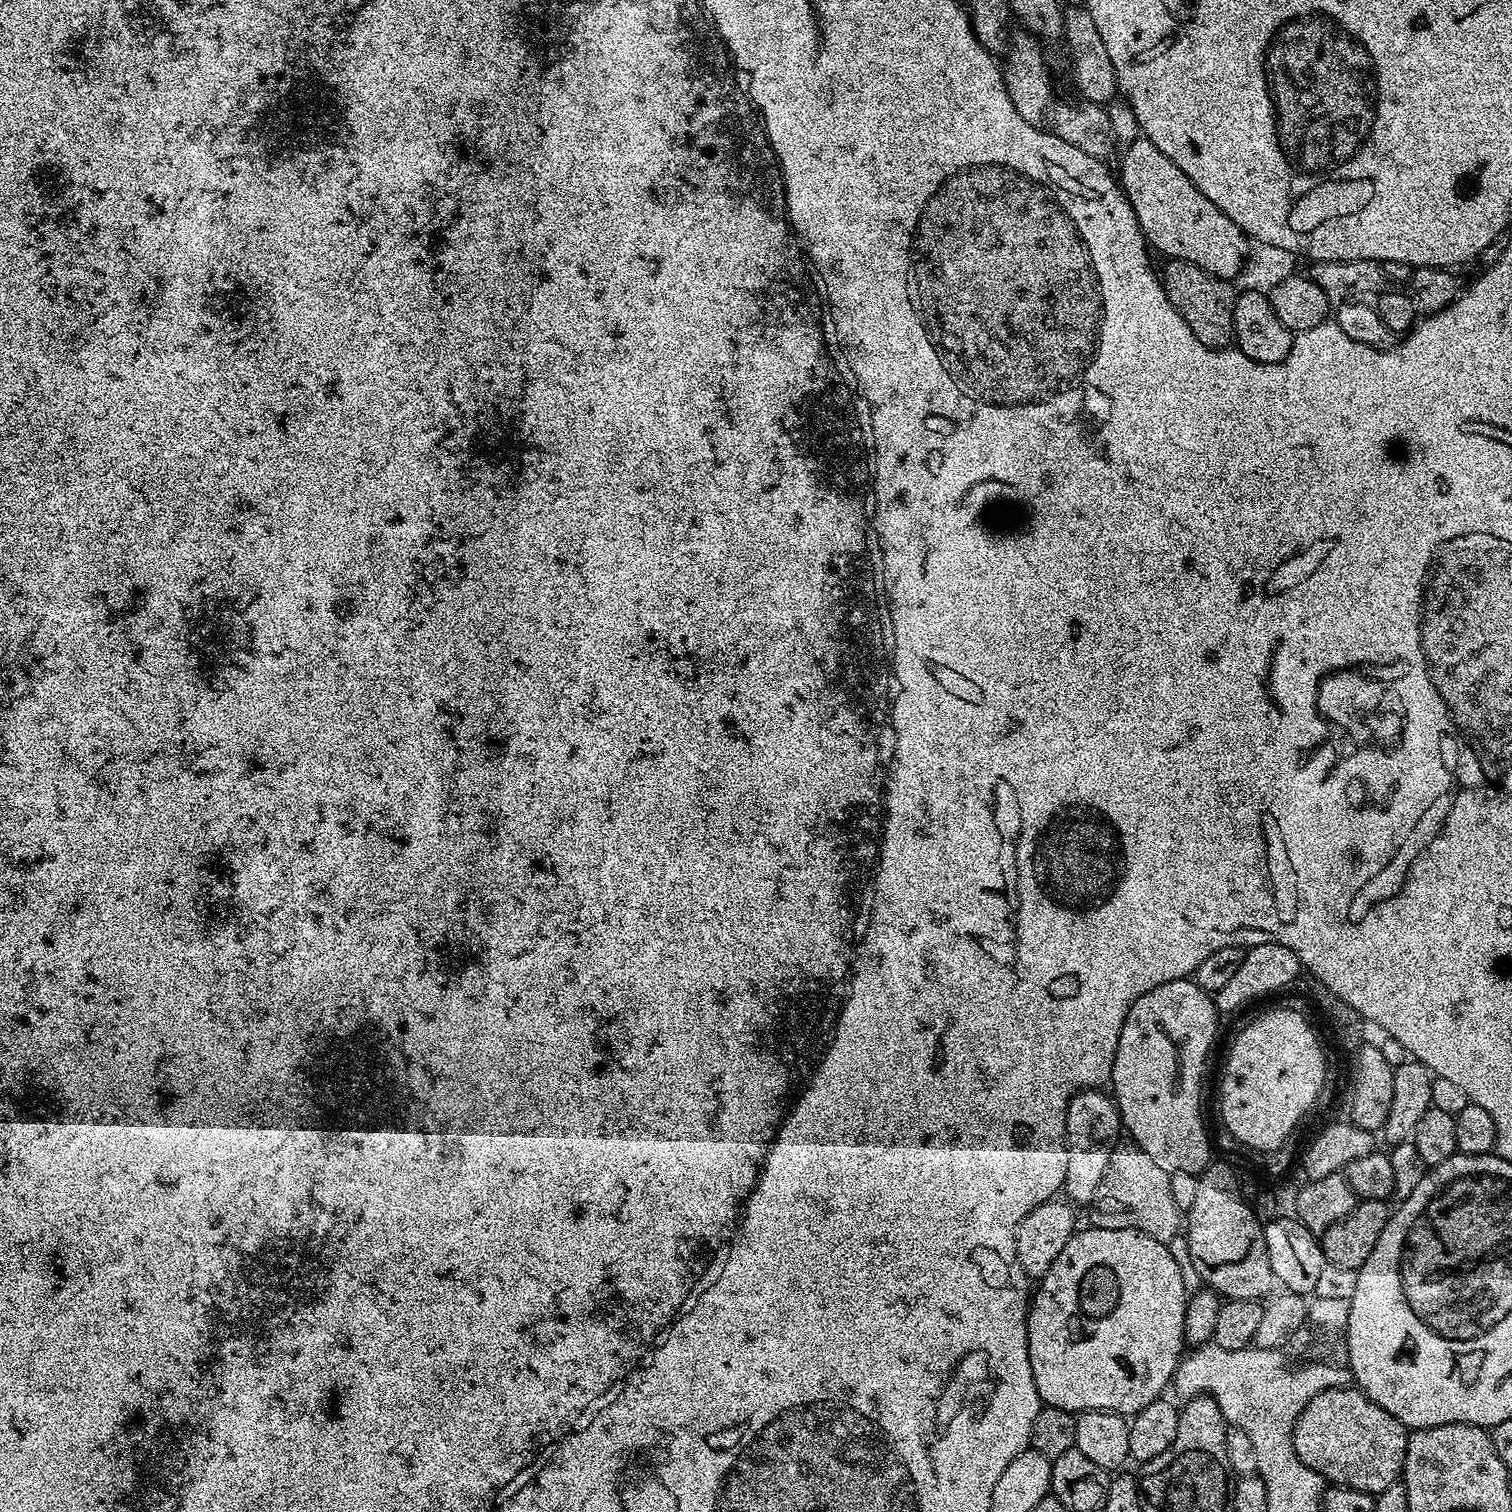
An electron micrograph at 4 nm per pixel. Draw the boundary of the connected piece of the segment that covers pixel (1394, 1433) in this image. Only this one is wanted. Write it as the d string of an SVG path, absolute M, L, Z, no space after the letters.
M1355 1386L1322 1390L1302 1410L1292 1431L1298 1458L1325 1481L1373 1494L1397 1483L1404 1471L1409 1429Z

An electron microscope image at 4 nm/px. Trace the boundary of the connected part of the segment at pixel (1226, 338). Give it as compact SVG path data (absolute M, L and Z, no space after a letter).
M1168 260L1162 271L1162 283L1166 290L1166 298L1182 314L1182 322L1190 326L1194 338L1202 342L1202 346L1211 348L1227 348L1234 337L1234 302L1238 288L1232 280L1223 280L1220 276L1211 276L1206 270L1194 266L1185 260Z

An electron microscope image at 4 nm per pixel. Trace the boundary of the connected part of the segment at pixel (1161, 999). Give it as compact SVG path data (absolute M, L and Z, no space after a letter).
M1185 978L1174 982L1166 982L1162 986L1154 986L1154 990L1146 990L1146 994L1142 994L1142 998L1138 998L1134 1002L1134 1006L1130 1006L1130 1014L1126 1014L1126 1022L1122 1022L1122 1034L1118 1038L1118 1050L1112 1067L1110 1095L1120 1111L1120 1123L1123 1131L1127 1135L1129 1132L1136 1139L1133 1140L1135 1147L1141 1148L1146 1154L1150 1154L1150 1158L1154 1158L1154 1162L1158 1162L1158 1166L1162 1166L1162 1170L1166 1170L1169 1174L1173 1172L1195 1172L1199 1174L1210 1163L1208 1155L1211 1154L1212 1148L1208 1145L1208 1128L1204 1125L1203 1114L1200 1113L1200 1079L1204 1076L1204 1063L1208 1060L1208 1051L1211 1050L1212 1043L1216 1040L1216 1019L1218 1019L1218 1013L1213 997L1202 991L1196 985L1195 979Z

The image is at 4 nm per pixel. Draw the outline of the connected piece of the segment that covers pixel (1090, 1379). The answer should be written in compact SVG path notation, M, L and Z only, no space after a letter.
M1091 1226L1085 1227L1086 1230L1077 1231L1070 1238L1070 1242L1066 1242L1066 1246L1062 1246L1062 1254L1058 1254L1058 1258L1054 1258L1054 1266L1050 1266L1050 1270L1046 1270L1044 1276L1039 1277L1037 1286L1034 1288L1034 1295L1030 1300L1030 1307L1028 1309L1028 1353L1030 1354L1030 1370L1034 1374L1034 1386L1038 1386L1038 1394L1040 1395L1041 1405L1049 1408L1061 1408L1073 1414L1082 1412L1117 1412L1119 1416L1125 1418L1132 1418L1136 1412L1142 1410L1155 1400L1161 1399L1165 1395L1164 1387L1173 1383L1176 1375L1176 1368L1180 1365L1180 1361L1186 1352L1186 1341L1184 1339L1184 1319L1188 1313L1188 1297L1190 1293L1184 1289L1182 1282L1182 1270L1178 1270L1178 1262L1174 1262L1174 1254L1170 1254L1167 1244L1158 1242L1154 1238L1150 1238L1146 1234L1142 1234L1138 1230L1110 1230L1109 1228L1093 1228Z

